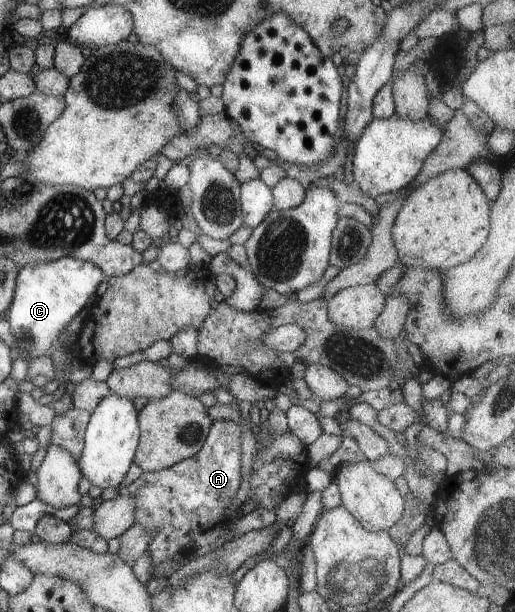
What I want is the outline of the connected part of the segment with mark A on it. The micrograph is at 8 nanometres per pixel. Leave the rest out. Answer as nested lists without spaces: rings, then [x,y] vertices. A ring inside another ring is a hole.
[[[230,419],[214,420],[198,453],[175,463],[172,467],[155,472],[143,472],[138,479],[118,491],[118,495],[135,500],[136,513],[133,525],[138,524],[144,531],[153,535],[152,541],[147,545],[152,566],[168,563],[173,564],[176,570],[180,569],[194,558],[221,550],[225,543],[235,538],[232,524],[238,520],[238,511],[233,510],[233,499],[240,490],[240,481],[243,478],[240,473],[242,432],[241,425]]]

